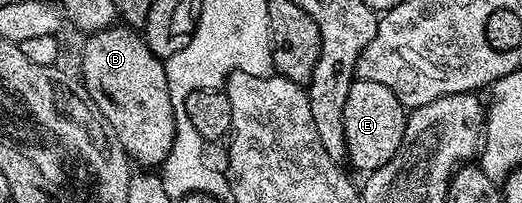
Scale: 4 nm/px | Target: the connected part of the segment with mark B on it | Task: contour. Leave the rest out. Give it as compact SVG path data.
M125 25L106 27L102 31L87 34L85 39L86 44L82 47L81 84L85 94L127 156L135 164L143 163L146 166L143 168L157 168L168 157L174 140L174 102L168 89L165 62L156 53L152 53L152 49L148 49L146 40L137 30Z

